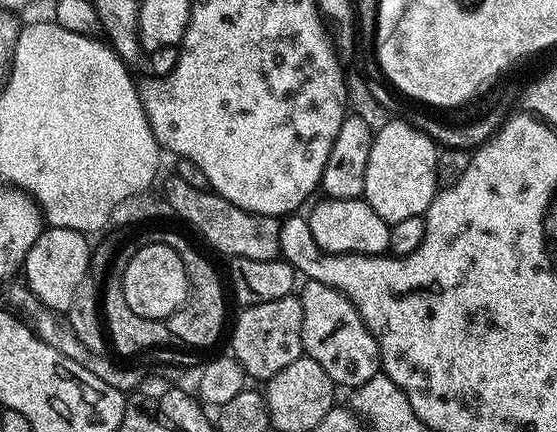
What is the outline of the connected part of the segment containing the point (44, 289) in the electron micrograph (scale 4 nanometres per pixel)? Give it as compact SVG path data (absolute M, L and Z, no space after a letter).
M48 226L37 237L37 241L33 241L33 249L29 249L25 257L21 275L26 286L54 311L68 311L73 305L73 293L77 285L81 285L81 281L88 278L87 266L91 263L91 247L87 244L87 239L84 232L68 227Z

